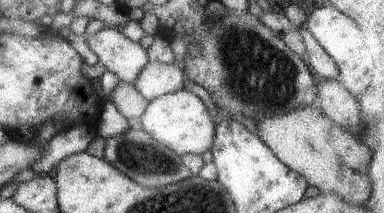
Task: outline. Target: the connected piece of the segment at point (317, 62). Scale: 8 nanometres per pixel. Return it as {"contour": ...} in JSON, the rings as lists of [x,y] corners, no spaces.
{"contour":[[[304,26],[301,28],[301,34],[304,44],[306,45],[306,56],[309,68],[317,76],[325,80],[336,80],[340,78],[340,69],[334,62],[334,59],[321,47],[321,44],[315,40],[313,34]]]}

